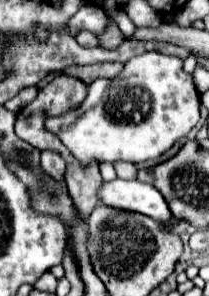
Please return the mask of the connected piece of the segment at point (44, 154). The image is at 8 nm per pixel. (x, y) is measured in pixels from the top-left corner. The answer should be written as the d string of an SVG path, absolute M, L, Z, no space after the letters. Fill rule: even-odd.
M49 150L41 151L41 169L57 181L65 181L66 163L56 152Z

